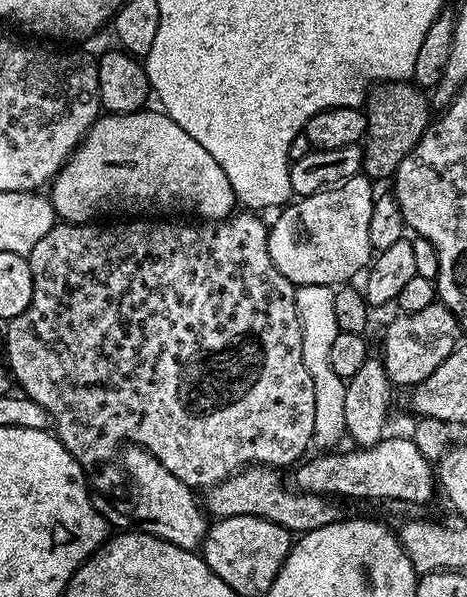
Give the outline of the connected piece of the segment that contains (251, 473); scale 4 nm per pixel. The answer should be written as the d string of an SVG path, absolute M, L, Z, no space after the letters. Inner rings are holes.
M261 465L244 467L235 475L229 475L223 483L218 483L205 492L205 510L214 519L240 517L241 515L264 517L292 533L305 533L312 529L327 527L329 523L336 523L343 518L344 511L334 504L337 502L333 498L304 493L288 483L286 487L285 481L278 475L281 474L273 467Z

